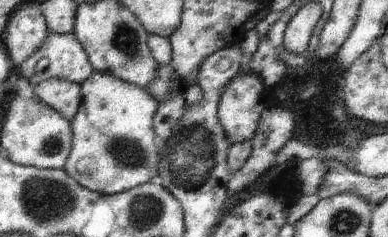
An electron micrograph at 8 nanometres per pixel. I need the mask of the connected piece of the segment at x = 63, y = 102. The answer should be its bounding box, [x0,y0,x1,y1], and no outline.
[34,78,81,121]

